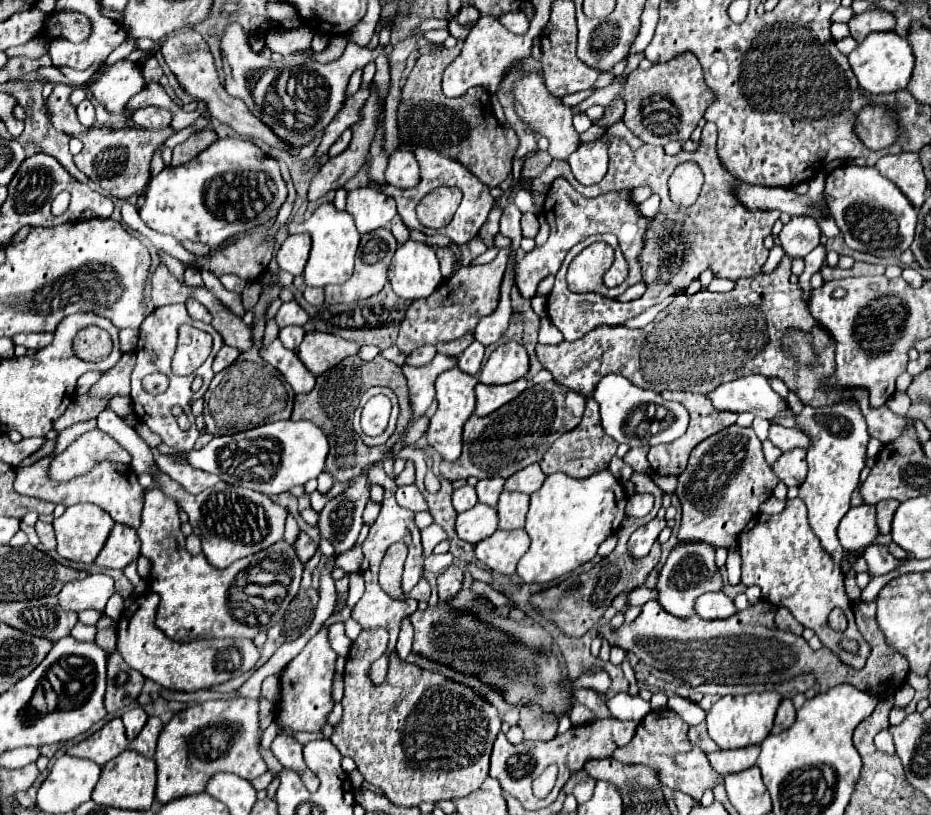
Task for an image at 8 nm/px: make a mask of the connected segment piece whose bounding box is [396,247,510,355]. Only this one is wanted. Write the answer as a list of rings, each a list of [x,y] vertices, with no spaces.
[[[504,247],[498,257],[486,265],[468,265],[458,269],[458,273],[446,281],[426,299],[416,299],[406,311],[404,321],[400,323],[400,333],[396,347],[410,355],[412,351],[424,345],[438,345],[462,339],[466,333],[474,333],[482,317],[488,317],[496,311],[500,301],[500,283],[506,269],[510,247]]]

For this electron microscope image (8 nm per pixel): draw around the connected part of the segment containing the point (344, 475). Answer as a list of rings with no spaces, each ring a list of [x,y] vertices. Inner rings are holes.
[[[378,355],[374,361],[362,361],[360,357],[346,357],[340,365],[328,369],[326,373],[322,373],[316,381],[316,387],[308,395],[304,395],[302,401],[294,401],[292,421],[300,421],[300,419],[308,419],[308,421],[316,423],[326,433],[328,443],[330,443],[330,453],[328,453],[328,459],[326,459],[326,471],[332,473],[332,477],[336,481],[348,481],[350,477],[356,477],[364,467],[368,467],[372,463],[378,463],[382,457],[385,457],[398,439],[404,439],[404,445],[412,445],[428,429],[428,419],[426,417],[420,417],[412,427],[408,427],[410,403],[408,403],[406,379],[402,375],[402,369],[396,363],[386,361],[382,355]],[[374,385],[390,387],[396,393],[396,397],[400,401],[400,419],[398,419],[398,425],[396,425],[394,433],[384,445],[376,445],[376,449],[370,449],[354,433],[352,417],[354,417],[354,409],[360,403],[362,393],[368,387],[374,387]]]

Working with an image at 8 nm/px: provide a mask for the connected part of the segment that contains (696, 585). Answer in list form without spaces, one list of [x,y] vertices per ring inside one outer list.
[[[676,545],[660,571],[658,579],[658,601],[660,605],[674,617],[690,617],[694,615],[694,601],[708,591],[722,589],[722,575],[714,561],[716,551],[710,545]]]

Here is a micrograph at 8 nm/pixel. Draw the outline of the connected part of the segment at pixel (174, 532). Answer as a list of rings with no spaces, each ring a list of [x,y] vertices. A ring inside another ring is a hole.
[[[152,487],[146,493],[146,503],[144,503],[144,509],[142,509],[142,525],[138,529],[138,537],[142,541],[142,555],[152,561],[152,571],[150,571],[150,577],[148,577],[150,589],[160,595],[160,607],[158,607],[158,615],[156,615],[156,625],[170,639],[182,641],[178,637],[178,629],[186,629],[188,631],[188,635],[184,637],[184,641],[194,641],[194,639],[240,639],[251,636],[253,627],[243,624],[244,622],[242,621],[238,621],[230,613],[230,599],[228,599],[230,597],[232,581],[236,579],[236,573],[240,573],[242,569],[246,569],[248,557],[232,563],[228,569],[216,569],[216,567],[212,567],[206,561],[204,555],[196,555],[194,557],[194,555],[186,553],[184,551],[184,535],[180,533],[178,505],[172,499],[168,499],[158,487]]]

